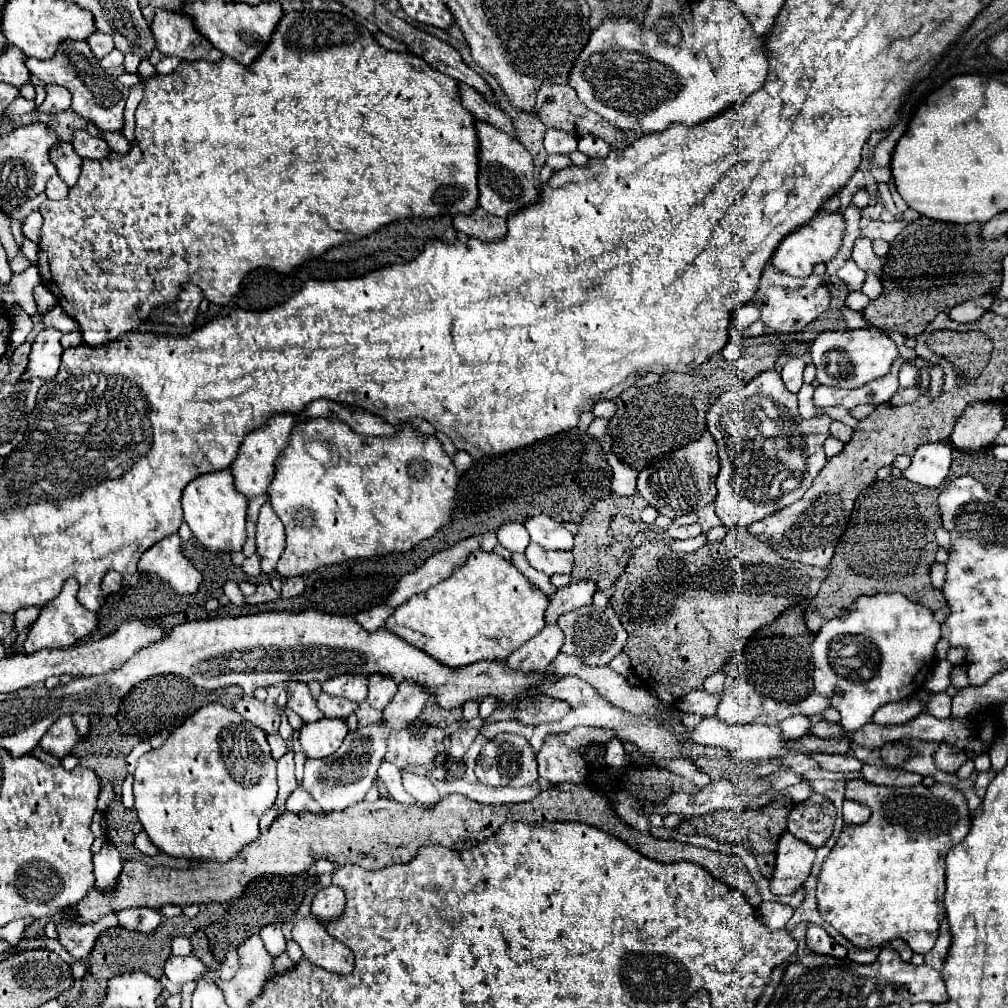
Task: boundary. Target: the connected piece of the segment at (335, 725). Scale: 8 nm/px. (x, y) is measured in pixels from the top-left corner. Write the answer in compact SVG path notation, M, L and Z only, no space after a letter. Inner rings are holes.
M322 718L300 730L300 744L308 758L326 758L340 748L346 734L348 726L344 720Z

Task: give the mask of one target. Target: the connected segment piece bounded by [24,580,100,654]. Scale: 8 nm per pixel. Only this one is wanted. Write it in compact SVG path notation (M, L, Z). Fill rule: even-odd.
M66 580L64 586L62 586L62 592L54 600L46 602L40 608L40 616L32 624L32 628L28 632L28 638L24 640L24 654L34 654L36 650L42 650L42 648L64 648L64 646L72 646L78 640L82 640L88 634L92 634L92 632L98 630L98 624L100 624L98 616L94 612L86 610L76 600L76 592L78 592L78 582L76 580Z

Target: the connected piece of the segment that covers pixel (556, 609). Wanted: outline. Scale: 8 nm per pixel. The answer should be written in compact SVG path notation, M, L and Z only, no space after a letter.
M580 580L580 582L568 584L564 588L558 588L550 596L550 604L546 610L546 622L556 624L554 620L558 620L560 614L578 610L584 604L592 604L592 596L596 590L598 590L598 586L594 580Z

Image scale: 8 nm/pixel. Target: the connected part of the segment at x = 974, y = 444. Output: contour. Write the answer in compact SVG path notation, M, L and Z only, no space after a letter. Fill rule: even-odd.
M972 402L958 418L952 444L958 450L988 448L1004 428L1004 406L990 402Z

